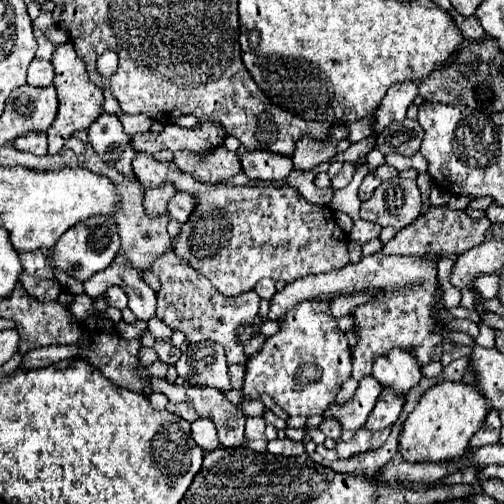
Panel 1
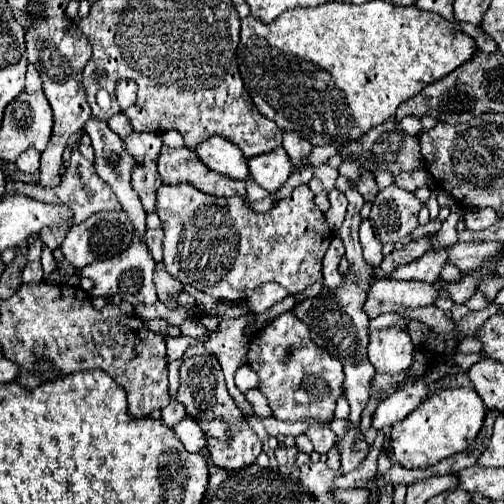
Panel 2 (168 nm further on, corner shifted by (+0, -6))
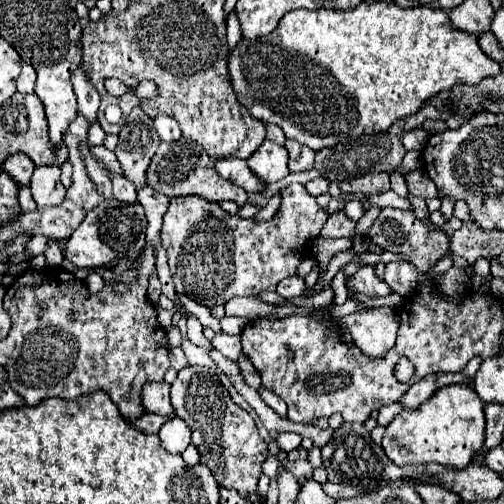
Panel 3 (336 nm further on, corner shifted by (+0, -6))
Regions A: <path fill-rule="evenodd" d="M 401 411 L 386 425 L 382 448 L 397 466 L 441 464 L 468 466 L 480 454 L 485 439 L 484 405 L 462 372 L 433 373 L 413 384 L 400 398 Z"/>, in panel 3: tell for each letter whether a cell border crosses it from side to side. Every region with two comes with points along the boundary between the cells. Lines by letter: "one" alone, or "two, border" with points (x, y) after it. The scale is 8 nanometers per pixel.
A: two, border (469, 384), (463, 382), (443, 385), (416, 409), (401, 409)

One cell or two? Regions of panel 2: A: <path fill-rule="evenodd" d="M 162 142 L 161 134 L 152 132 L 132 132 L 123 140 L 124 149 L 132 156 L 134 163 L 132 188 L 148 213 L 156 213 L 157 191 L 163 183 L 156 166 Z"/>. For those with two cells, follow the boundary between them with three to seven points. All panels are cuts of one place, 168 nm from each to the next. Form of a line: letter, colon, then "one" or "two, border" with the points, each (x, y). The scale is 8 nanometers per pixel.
A: one

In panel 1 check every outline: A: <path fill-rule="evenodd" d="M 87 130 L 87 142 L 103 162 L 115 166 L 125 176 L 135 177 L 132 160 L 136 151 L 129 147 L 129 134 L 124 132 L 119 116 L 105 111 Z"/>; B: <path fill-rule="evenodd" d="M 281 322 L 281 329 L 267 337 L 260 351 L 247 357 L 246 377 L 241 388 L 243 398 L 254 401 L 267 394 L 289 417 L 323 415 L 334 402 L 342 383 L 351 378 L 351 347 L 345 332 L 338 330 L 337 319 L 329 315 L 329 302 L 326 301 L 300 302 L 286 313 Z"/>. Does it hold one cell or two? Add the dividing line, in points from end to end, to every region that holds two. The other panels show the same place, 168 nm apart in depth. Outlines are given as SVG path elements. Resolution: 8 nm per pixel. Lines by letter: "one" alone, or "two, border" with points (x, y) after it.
A: one
B: one

